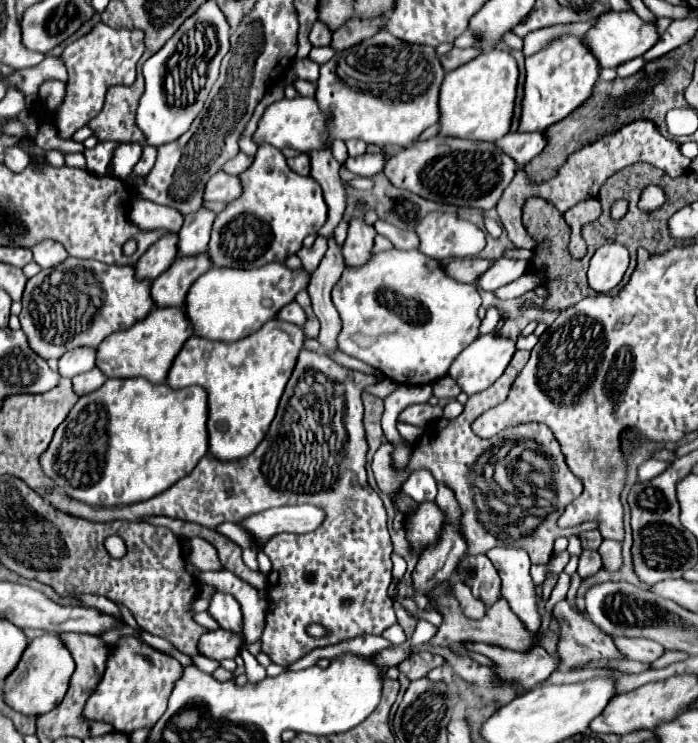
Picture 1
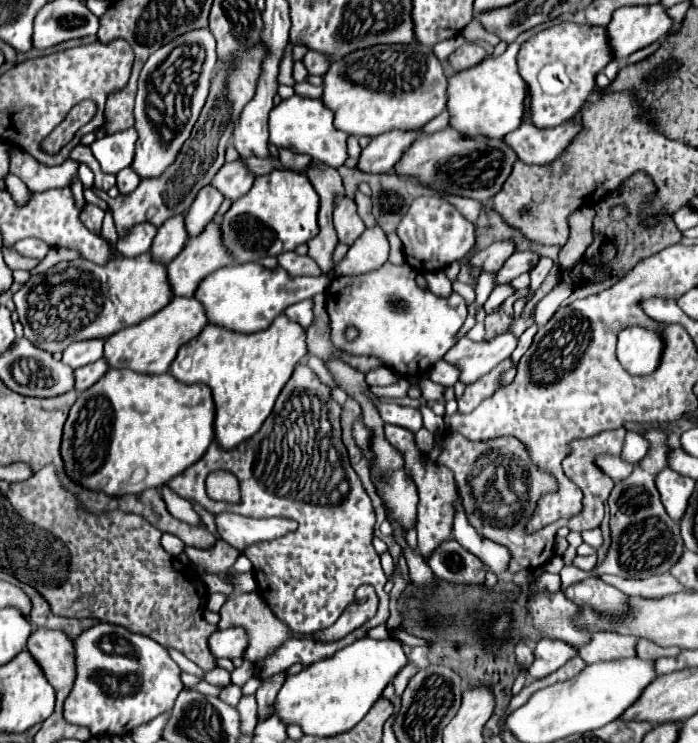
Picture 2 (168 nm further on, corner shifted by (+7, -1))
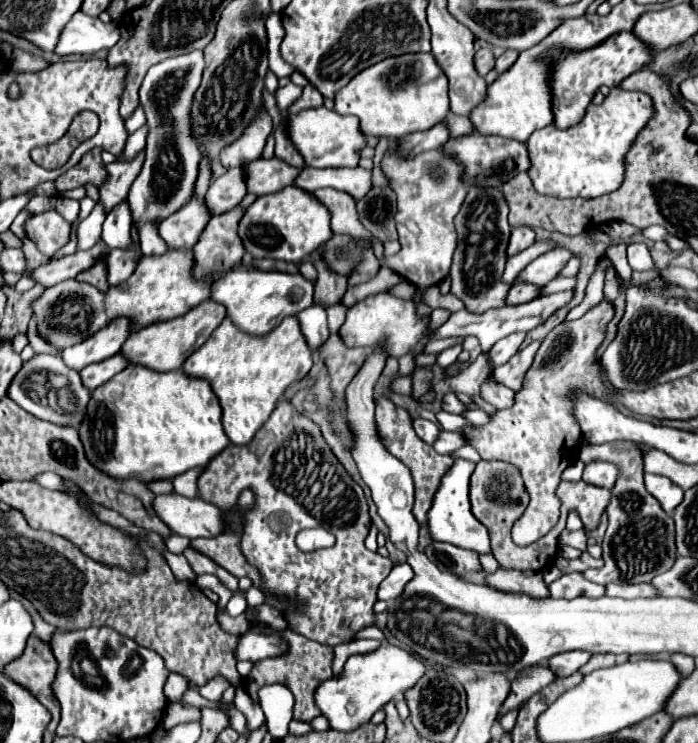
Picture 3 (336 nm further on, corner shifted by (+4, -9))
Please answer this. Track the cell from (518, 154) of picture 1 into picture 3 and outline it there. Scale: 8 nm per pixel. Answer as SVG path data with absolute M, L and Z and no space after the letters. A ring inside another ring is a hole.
M611 89L611 93L605 97L601 105L591 103L585 117L581 119L579 125L569 127L569 129L557 129L553 125L543 127L535 131L527 139L527 149L529 149L529 177L533 181L533 187L541 195L551 195L551 197L599 197L605 193L615 191L621 185L621 175L623 175L623 157L629 151L629 145L633 143L635 135L645 127L653 113L651 99L645 93L639 91L623 91L623 89Z

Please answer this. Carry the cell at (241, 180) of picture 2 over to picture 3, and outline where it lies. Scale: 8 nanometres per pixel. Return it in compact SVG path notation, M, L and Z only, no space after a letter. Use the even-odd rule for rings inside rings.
M277 157L251 161L245 165L243 171L245 171L247 193L253 193L257 197L275 193L287 185L293 185L293 179L299 173L299 169L285 165L285 161L281 161Z

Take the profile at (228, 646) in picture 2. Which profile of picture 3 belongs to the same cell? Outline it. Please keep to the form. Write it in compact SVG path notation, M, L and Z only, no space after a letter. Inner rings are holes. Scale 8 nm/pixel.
M249 631L239 637L239 643L235 647L237 661L259 661L265 657L281 655L287 649L285 641L277 635L265 635L259 631Z

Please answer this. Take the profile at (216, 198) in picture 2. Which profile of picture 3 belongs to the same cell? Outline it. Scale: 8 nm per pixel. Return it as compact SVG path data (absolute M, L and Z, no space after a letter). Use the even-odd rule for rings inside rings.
M235 167L211 183L203 203L211 215L221 215L221 213L233 209L245 197L245 193L247 193L247 189L245 189L243 169Z

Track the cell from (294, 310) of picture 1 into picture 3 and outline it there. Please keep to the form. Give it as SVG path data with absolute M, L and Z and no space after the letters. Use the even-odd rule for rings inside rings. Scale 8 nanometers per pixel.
M311 305L309 309L297 313L297 319L311 349L317 349L329 337L325 309L321 309L319 305Z

